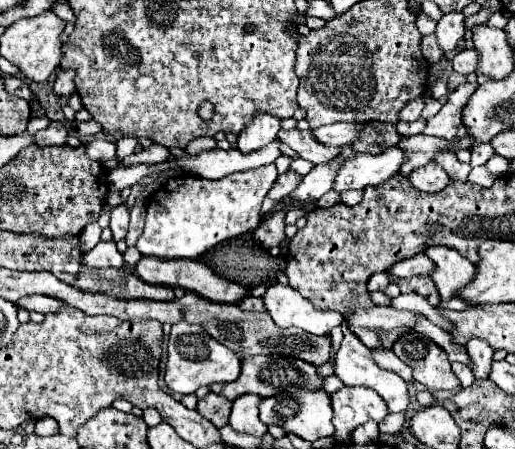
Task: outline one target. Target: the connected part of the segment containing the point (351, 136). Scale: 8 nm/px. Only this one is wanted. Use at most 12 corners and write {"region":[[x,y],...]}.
{"region":[[333,123],[313,129],[317,141],[351,145],[365,131],[363,123]]}

